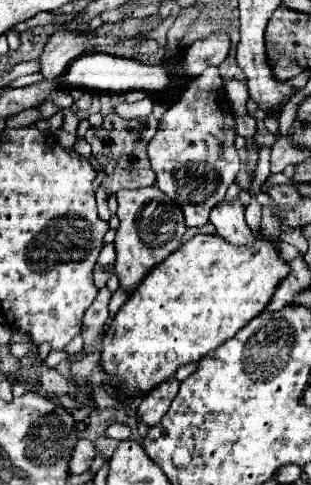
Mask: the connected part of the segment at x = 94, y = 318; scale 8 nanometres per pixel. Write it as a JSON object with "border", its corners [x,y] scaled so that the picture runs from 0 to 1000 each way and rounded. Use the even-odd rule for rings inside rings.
{"border":[[[331,592],[318,600],[312,616],[299,621],[299,629],[273,641],[267,674],[260,674],[260,691],[273,699],[273,715],[325,695],[325,682],[331,682],[344,658],[350,658],[350,616],[357,616],[357,608],[363,604],[344,592]]]}

